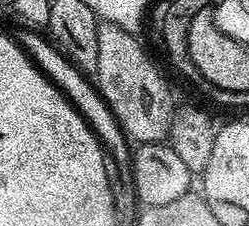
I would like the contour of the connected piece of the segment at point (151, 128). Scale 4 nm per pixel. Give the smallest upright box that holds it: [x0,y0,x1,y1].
[95,21,175,143]

